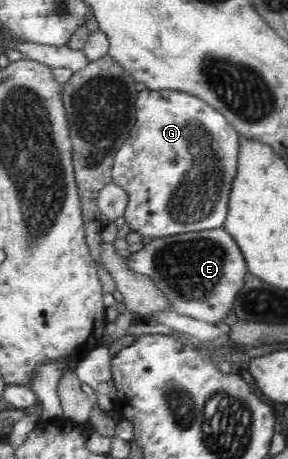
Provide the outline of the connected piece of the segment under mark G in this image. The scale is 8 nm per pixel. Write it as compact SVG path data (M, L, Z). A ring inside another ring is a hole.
M143 89L138 94L137 124L123 148L115 156L114 183L121 186L130 198L124 216L132 232L150 241L186 232L225 229L230 196L237 178L238 158L243 138L226 117L207 101L178 90L154 91Z

